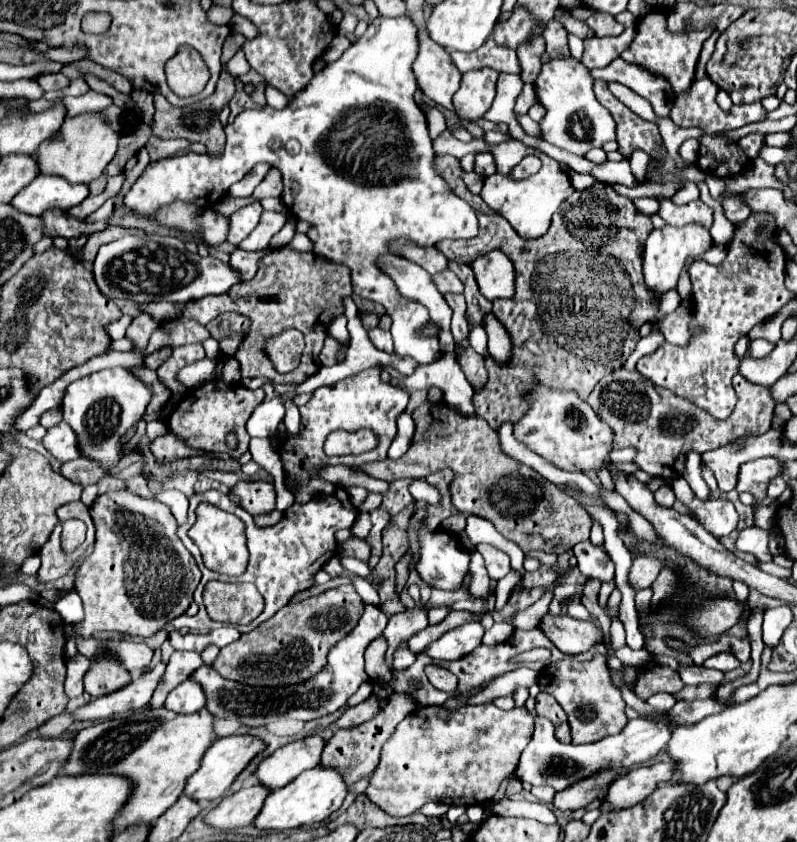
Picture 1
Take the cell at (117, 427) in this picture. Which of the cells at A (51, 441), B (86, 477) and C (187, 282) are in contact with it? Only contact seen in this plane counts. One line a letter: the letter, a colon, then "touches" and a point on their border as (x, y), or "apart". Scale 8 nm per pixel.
A: touches (75, 435)
B: touches (96, 460)
C: apart

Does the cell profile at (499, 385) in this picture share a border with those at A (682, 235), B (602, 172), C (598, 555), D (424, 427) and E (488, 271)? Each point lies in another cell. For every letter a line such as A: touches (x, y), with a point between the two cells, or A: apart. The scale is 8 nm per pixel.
A: touches (641, 266)
B: touches (604, 181)
C: apart
D: touches (487, 423)
E: touches (514, 277)

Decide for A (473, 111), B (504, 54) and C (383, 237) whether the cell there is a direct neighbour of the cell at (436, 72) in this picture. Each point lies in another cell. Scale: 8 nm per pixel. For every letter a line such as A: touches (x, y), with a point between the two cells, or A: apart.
A: touches (455, 92)
B: touches (455, 64)
C: touches (414, 61)

